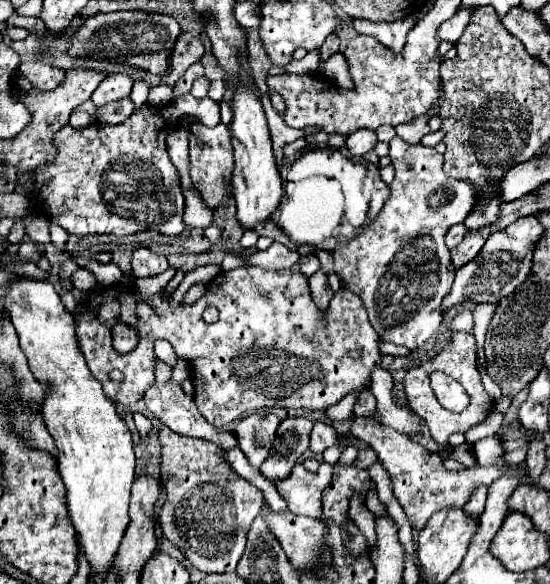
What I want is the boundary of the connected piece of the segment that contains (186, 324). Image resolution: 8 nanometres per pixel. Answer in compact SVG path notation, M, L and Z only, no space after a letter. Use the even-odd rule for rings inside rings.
M238 267L238 269L222 271L218 277L214 277L214 279L206 285L206 295L204 295L202 299L198 299L192 307L186 307L186 309L182 309L182 307L170 309L170 303L168 303L166 299L162 299L162 293L152 295L152 297L144 297L144 295L140 295L140 293L136 291L136 287L132 287L132 285L126 285L126 287L124 287L124 285L120 285L120 283L110 287L110 301L84 301L82 305L84 305L88 311L86 311L84 315L78 315L78 317L76 317L76 325L78 325L78 327L76 327L76 335L78 335L78 341L80 341L80 349L82 349L84 357L86 357L86 363L88 363L88 367L90 367L90 371L92 371L94 377L104 385L106 395L108 395L114 403L132 405L132 403L136 403L138 399L142 399L144 391L154 383L154 353L152 353L152 343L154 343L156 339L166 339L166 341L172 343L176 355L178 355L178 357L184 357L184 359L188 361L188 365L190 365L190 373L192 373L192 381L194 381L194 389L196 389L194 401L196 401L196 405L198 405L198 411L204 415L204 419L206 419L210 425L214 425L214 427L218 427L218 429L222 429L222 427L228 425L228 423L234 423L234 421L240 419L244 413L252 413L252 411L260 411L260 409L272 409L272 407L300 409L300 407L304 407L304 409L322 409L322 411L324 411L324 409L336 405L336 403L338 403L340 399L344 399L348 393L352 393L352 391L356 393L356 391L366 389L366 387L370 385L370 373L380 365L380 359L382 359L382 353L380 353L380 337L374 333L374 329L372 329L372 325L370 325L370 321L368 321L368 317L366 317L366 309L364 309L362 299L360 299L356 293L348 291L348 289L340 289L340 291L334 293L330 307L328 307L324 313L320 313L320 309L312 303L312 293L310 293L310 287L308 287L308 277L304 277L298 269L266 271L266 269L262 269L262 267ZM206 307L216 307L216 309L220 311L220 321L216 321L216 323L212 323L212 325L206 325L204 319L202 319L202 313L204 313ZM118 321L120 321L120 323L126 323L126 325L130 325L130 327L134 327L134 329L140 333L140 343L138 343L138 347L136 347L132 353L120 355L120 353L116 353L114 347L112 347L112 331L110 331L110 327L112 327L114 323L118 323ZM112 369L122 371L124 381L120 381L120 383L112 381L112 379L110 379L110 371L112 371Z

